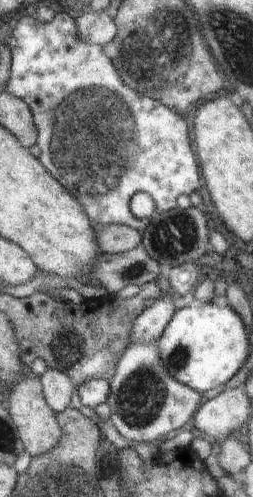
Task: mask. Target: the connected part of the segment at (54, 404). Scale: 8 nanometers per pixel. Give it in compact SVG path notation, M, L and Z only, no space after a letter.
M48 367L39 378L44 385L44 394L52 410L60 414L72 402L74 385L67 374Z

